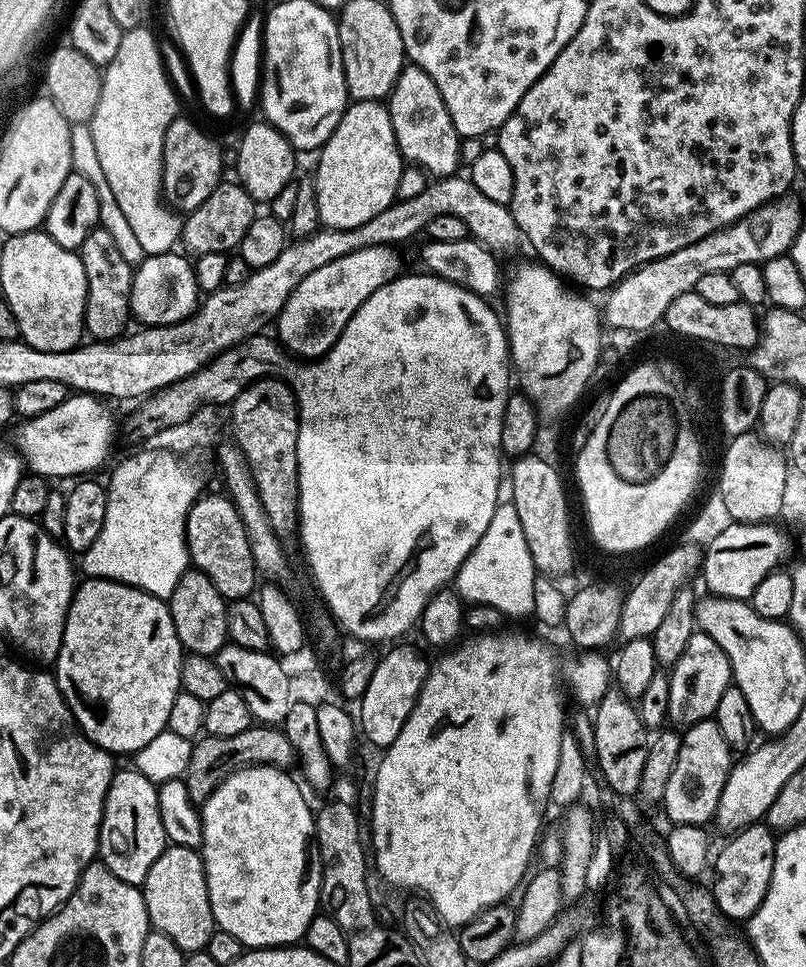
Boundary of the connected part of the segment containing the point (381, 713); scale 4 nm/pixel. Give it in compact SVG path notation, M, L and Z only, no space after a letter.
M401 643L392 646L388 653L382 655L376 661L374 674L370 674L370 686L366 686L363 696L358 701L358 728L377 750L383 750L391 746L394 738L402 734L402 726L410 718L410 712L420 697L424 683L430 671L429 661L424 661L424 656L416 648Z

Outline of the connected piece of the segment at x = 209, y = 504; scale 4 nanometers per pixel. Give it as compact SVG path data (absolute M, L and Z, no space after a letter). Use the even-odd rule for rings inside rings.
M201 495L188 511L188 520L184 523L184 535L188 542L188 554L191 563L214 582L225 601L243 600L257 591L258 573L254 554L250 554L250 542L238 518L238 510L227 495Z

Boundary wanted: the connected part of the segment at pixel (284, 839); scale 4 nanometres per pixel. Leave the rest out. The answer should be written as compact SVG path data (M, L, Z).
M253 766L251 768L237 767L229 771L228 776L208 796L208 801L202 804L202 823L204 826L204 842L202 855L204 858L204 873L208 876L208 893L210 894L210 910L214 910L217 929L226 934L234 934L245 949L283 948L303 941L306 930L320 908L320 847L316 844L316 818L314 808L308 805L304 792L288 777L289 773L282 768L271 766Z

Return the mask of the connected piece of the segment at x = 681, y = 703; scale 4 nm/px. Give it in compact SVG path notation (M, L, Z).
M696 630L686 648L675 664L670 668L669 675L669 702L667 719L669 721L687 726L697 724L699 720L715 717L716 707L722 694L733 683L732 667L727 654L705 632Z

